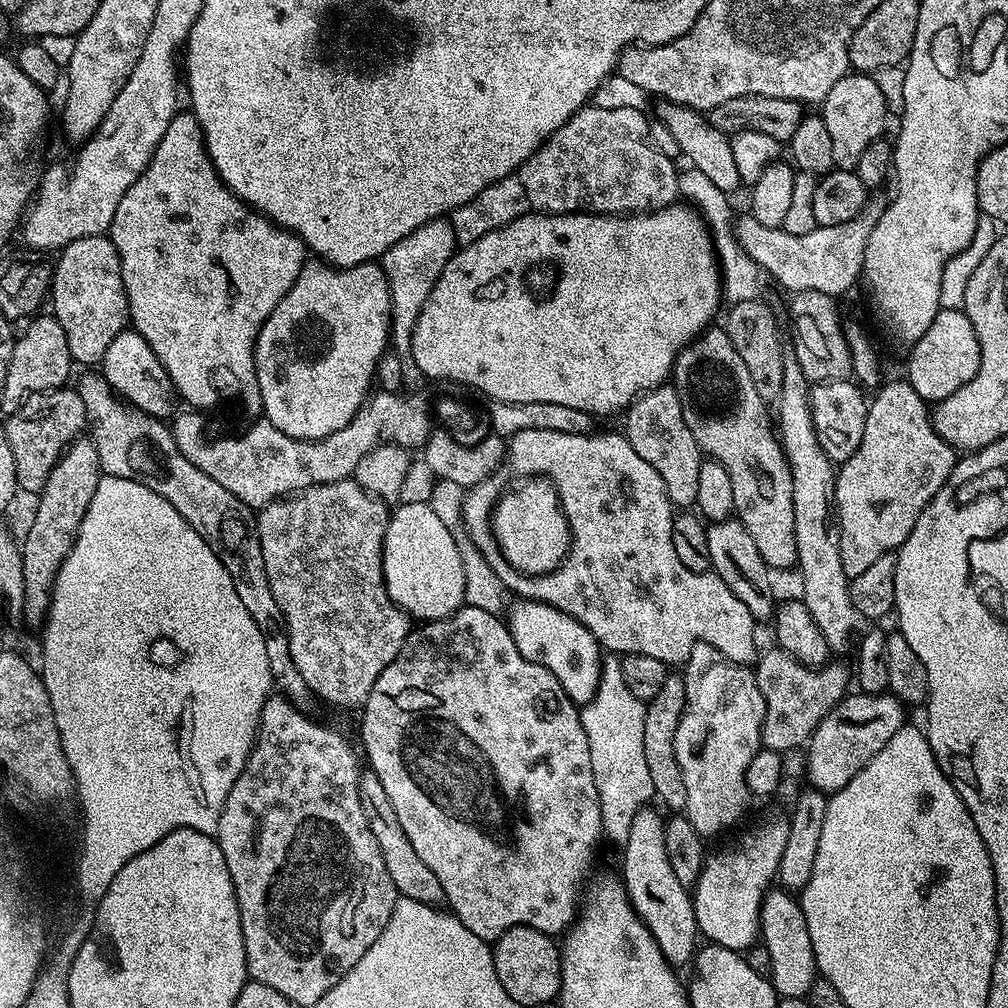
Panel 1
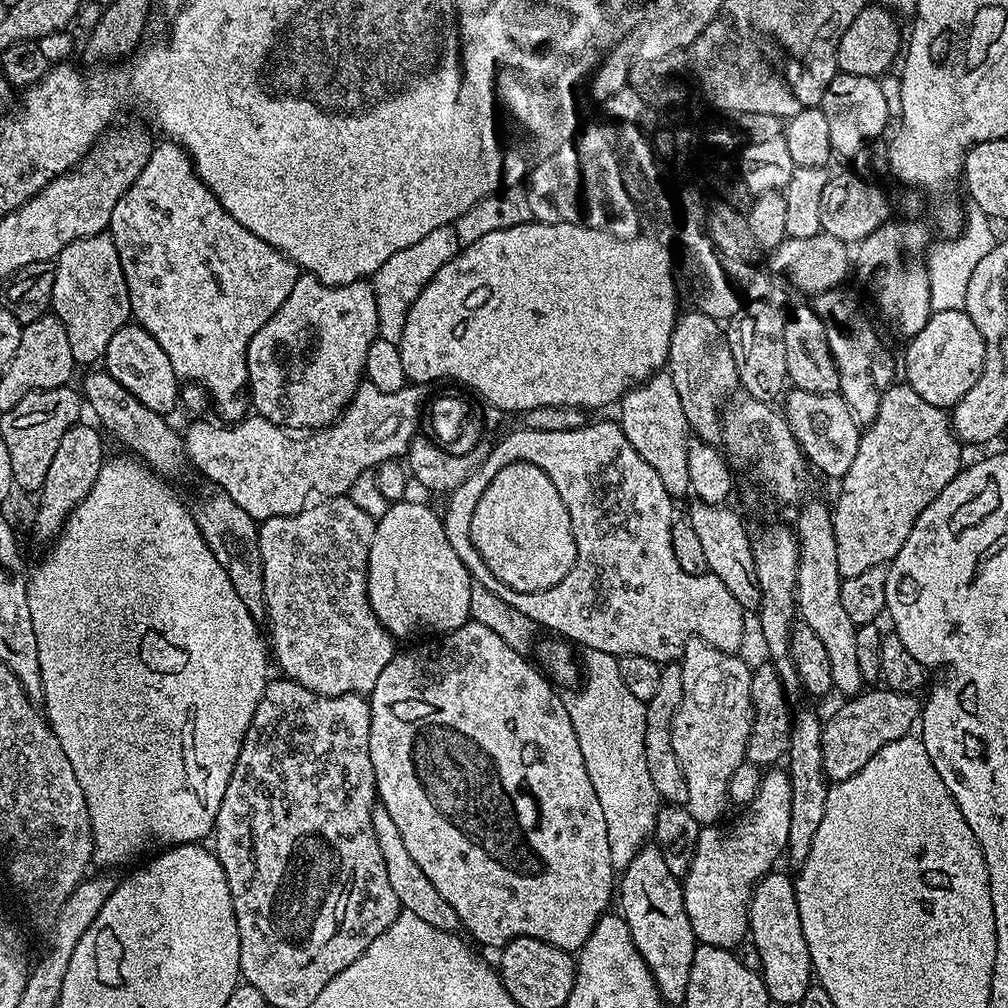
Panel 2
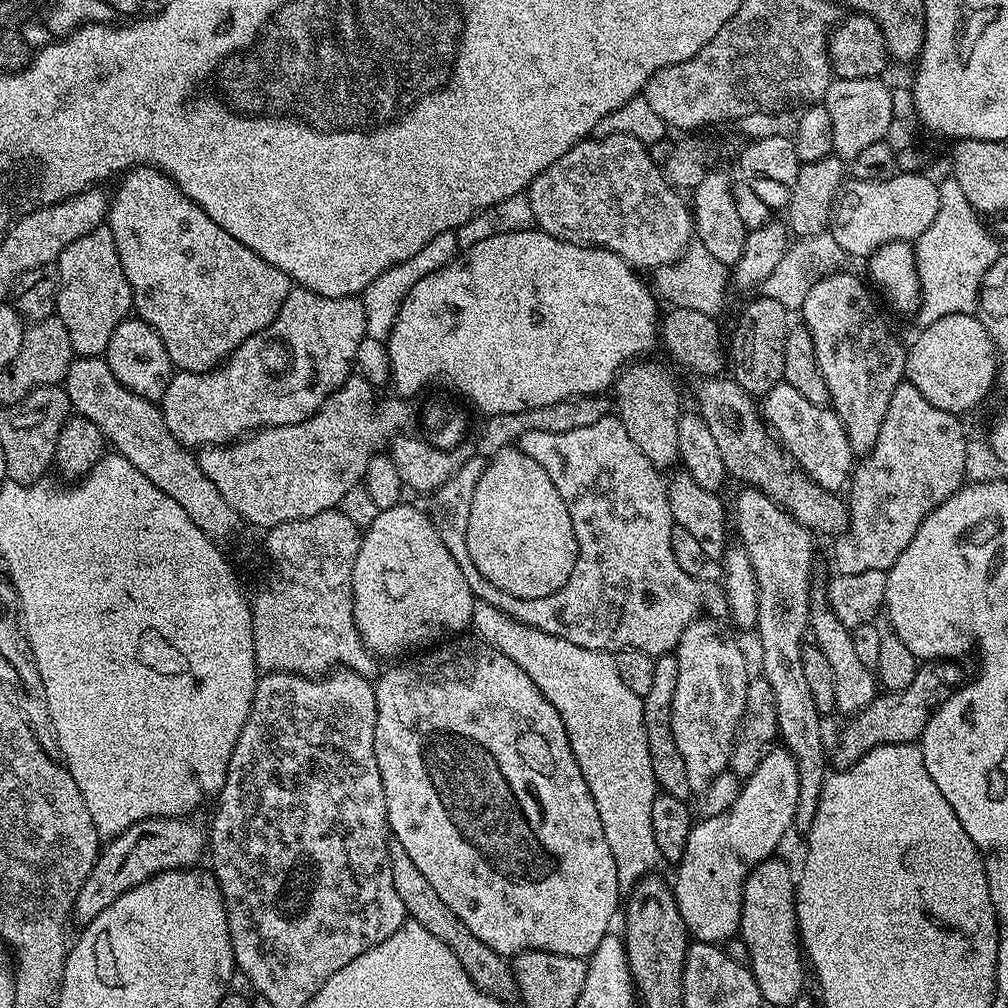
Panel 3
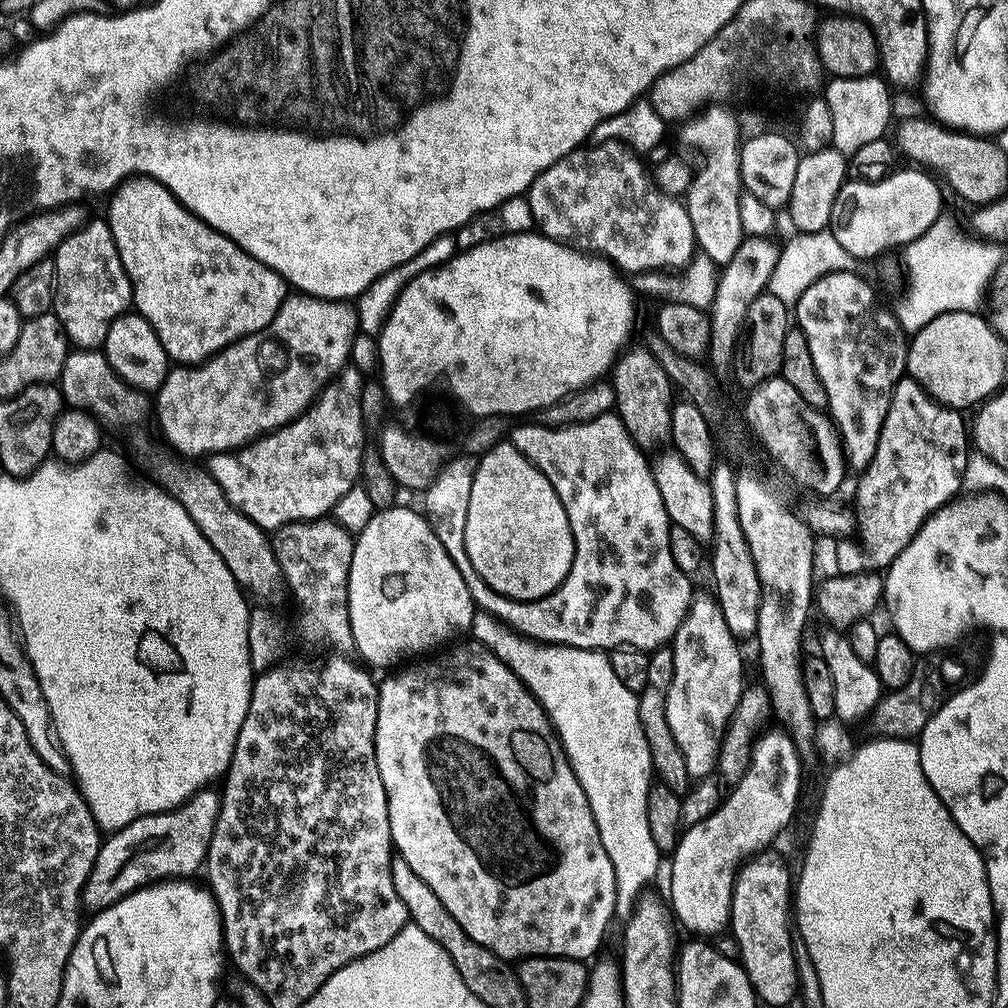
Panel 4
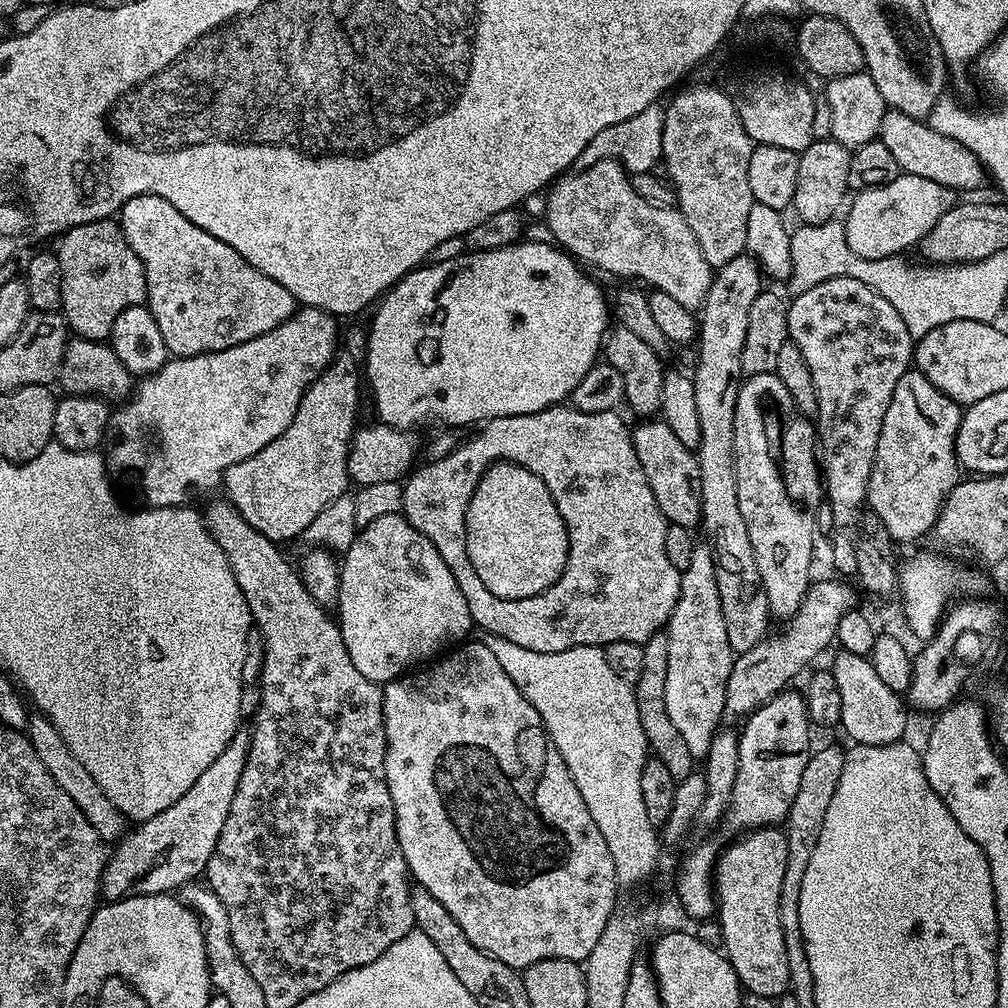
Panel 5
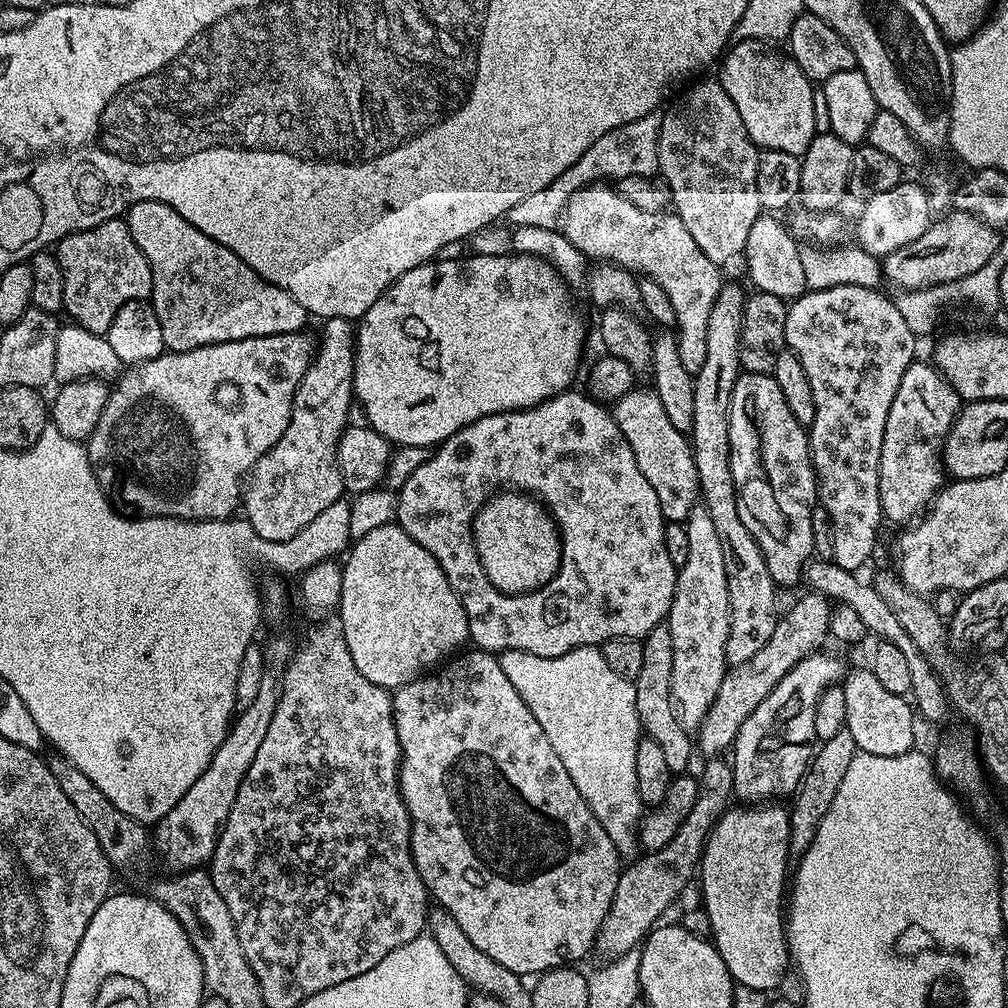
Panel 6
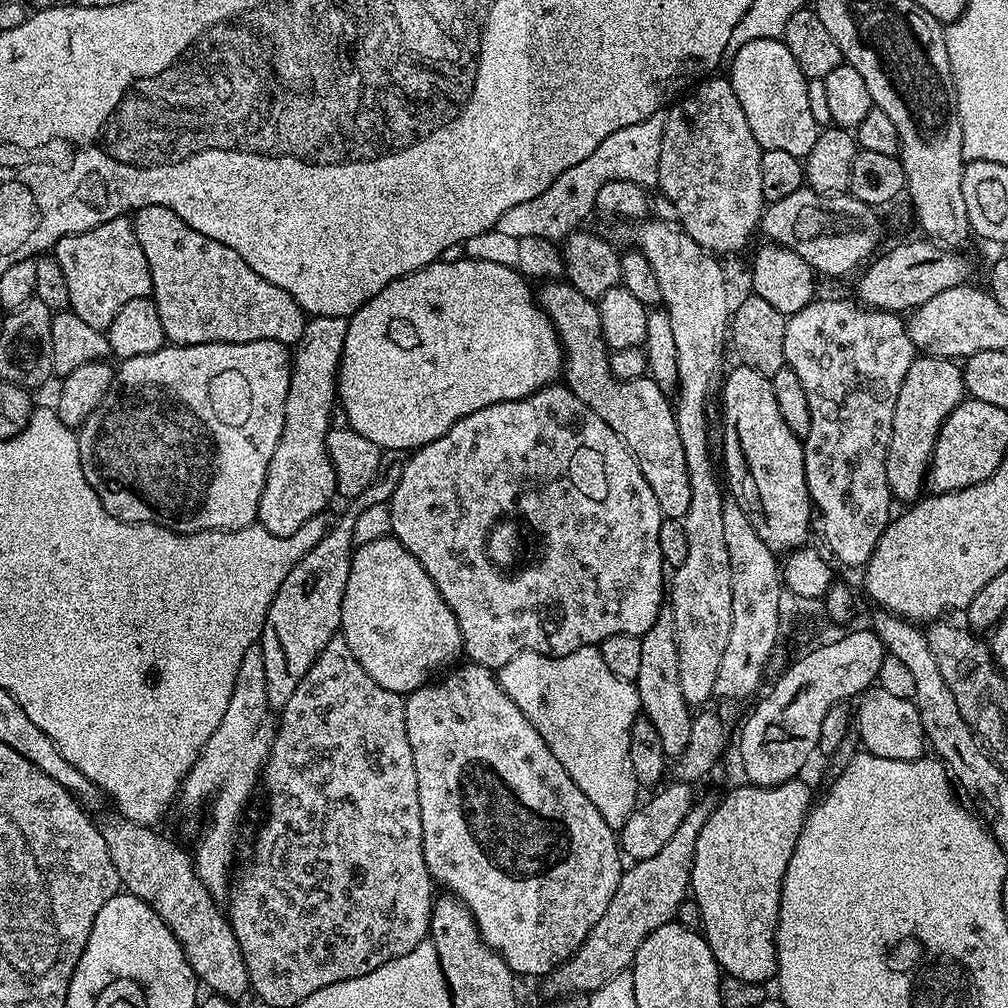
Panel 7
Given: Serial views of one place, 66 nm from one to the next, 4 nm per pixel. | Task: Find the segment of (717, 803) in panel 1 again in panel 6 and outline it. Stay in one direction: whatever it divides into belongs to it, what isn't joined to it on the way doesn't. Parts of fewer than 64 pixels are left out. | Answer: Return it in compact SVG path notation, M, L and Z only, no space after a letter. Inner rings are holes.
M700 506L688 517L686 527L690 554L686 554L686 562L679 565L676 573L676 589L666 623L674 646L672 699L682 726L696 730L706 718L718 694L718 686L722 686L722 678L730 667L726 658L726 638L730 634L730 594L726 586L724 551L714 518L710 518L706 507Z

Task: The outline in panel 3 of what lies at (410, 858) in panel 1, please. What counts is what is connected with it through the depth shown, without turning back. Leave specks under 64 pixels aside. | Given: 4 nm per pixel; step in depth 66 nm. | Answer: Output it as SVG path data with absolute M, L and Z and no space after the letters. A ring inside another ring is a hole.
M395 838L388 841L388 853L390 854L390 874L394 878L394 890L398 890L398 898L402 898L407 919L411 923L422 926L422 930L430 930L430 934L434 934L438 942L446 942L446 946L450 946L458 962L462 962L462 968L466 970L466 974L478 990L505 1002L515 1001L518 993L511 963L494 950L490 950L486 942L478 942L478 938L474 938L474 934L466 930L466 922L462 922L462 918L458 918L458 914L454 914L454 910L450 910L446 902L442 902L434 886L430 886L430 881L423 876L422 870L414 866L410 854L402 850L402 846Z

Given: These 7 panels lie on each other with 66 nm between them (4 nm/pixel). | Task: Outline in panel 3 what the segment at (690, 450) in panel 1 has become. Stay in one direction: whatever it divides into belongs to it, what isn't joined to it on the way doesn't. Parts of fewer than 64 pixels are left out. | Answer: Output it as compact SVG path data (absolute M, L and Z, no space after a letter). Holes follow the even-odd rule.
M640 358L629 363L614 381L614 412L626 426L630 442L646 454L646 458L658 470L665 470L679 461L678 454L678 418L682 411L680 392L676 389L676 380L652 358Z

